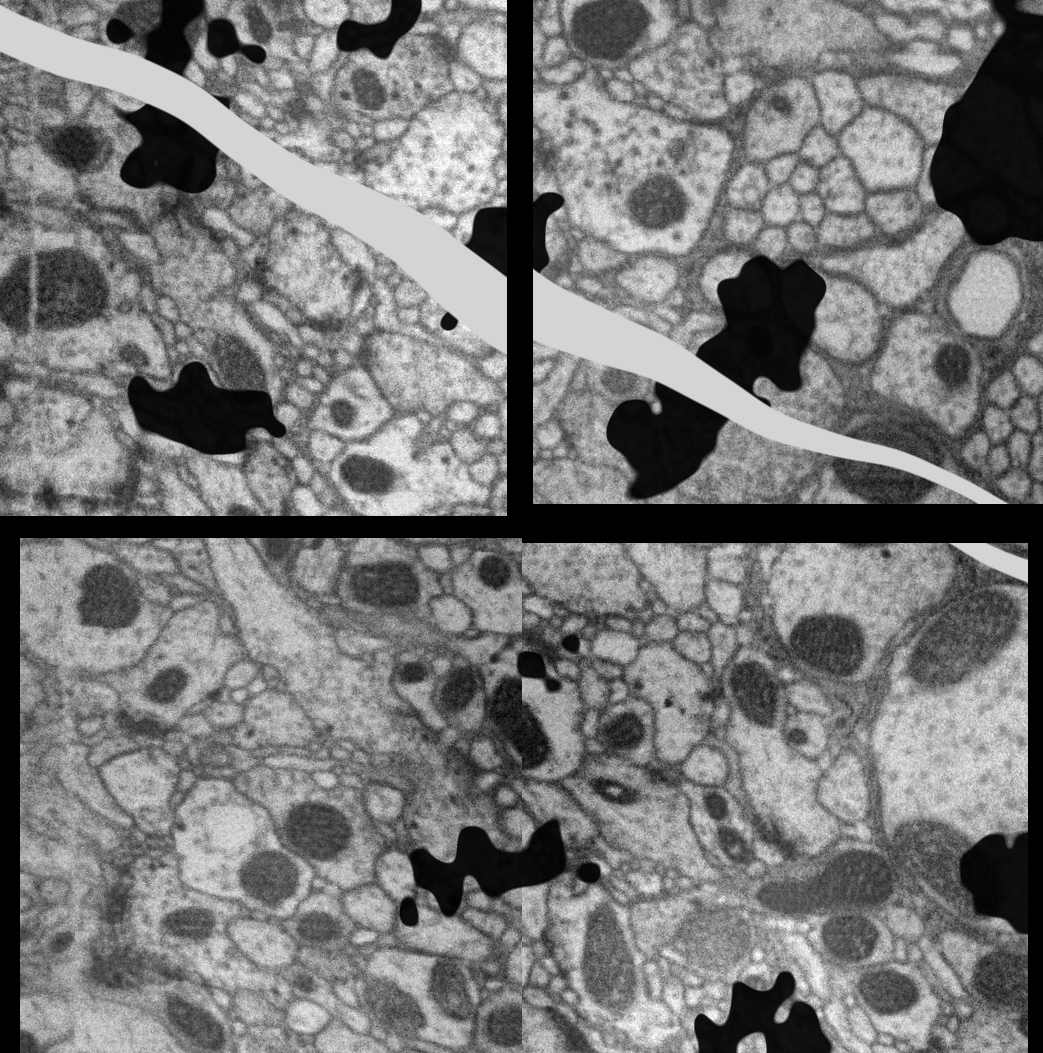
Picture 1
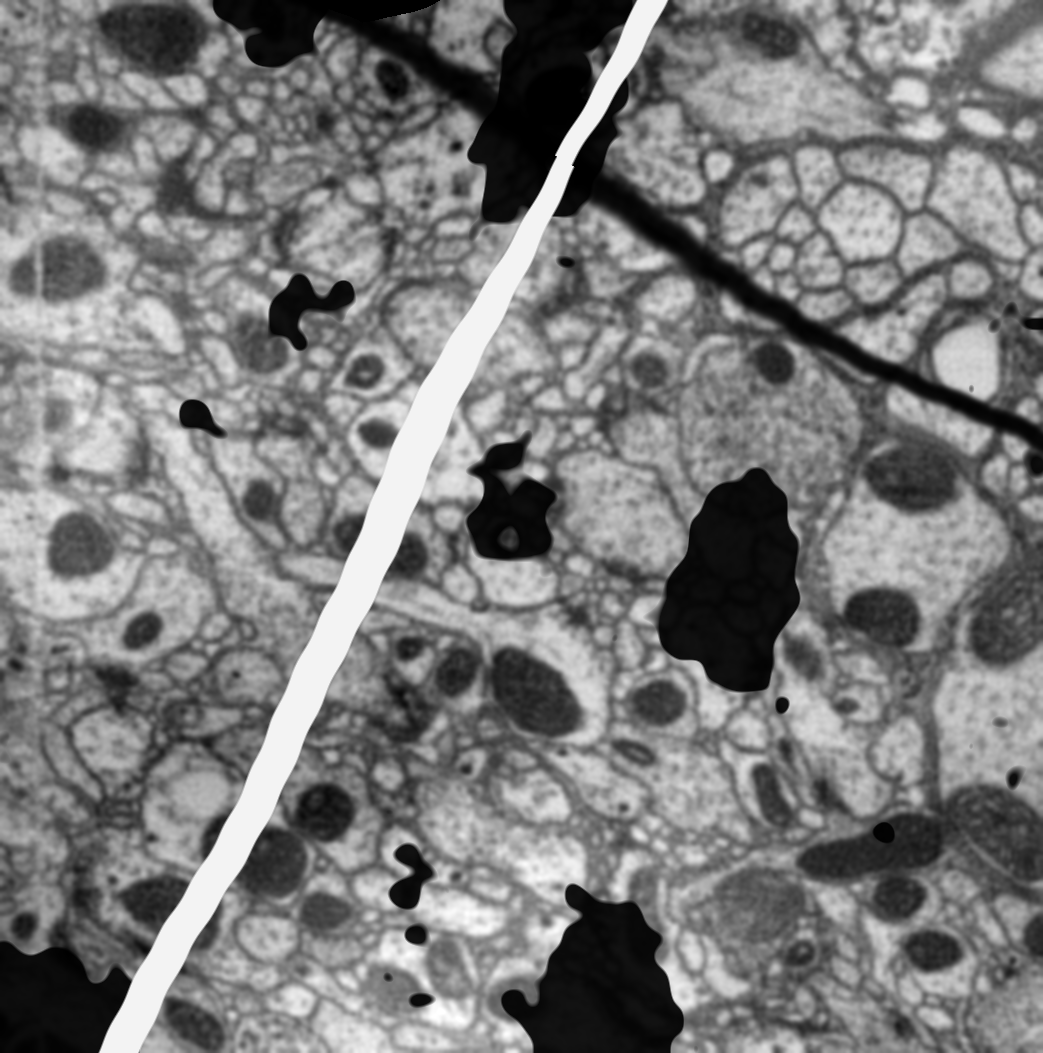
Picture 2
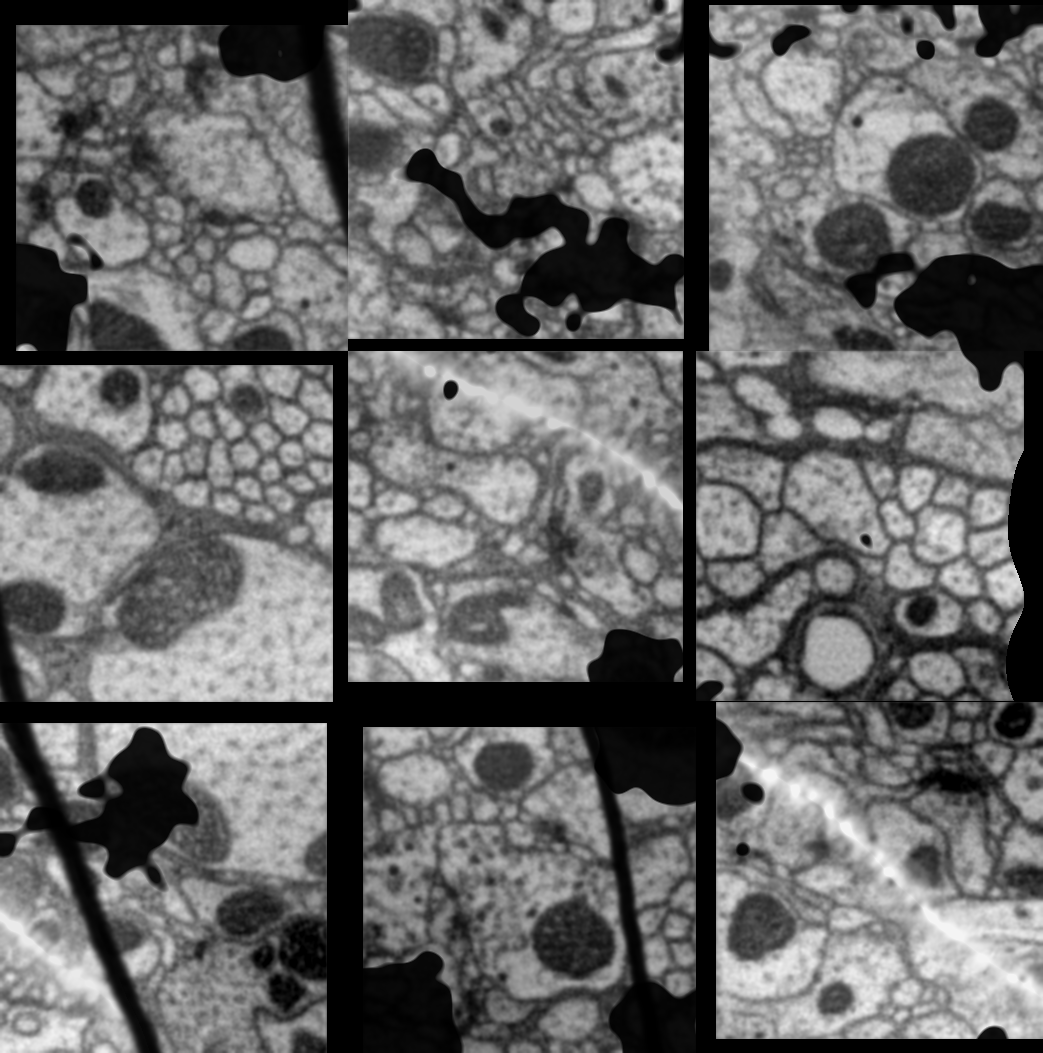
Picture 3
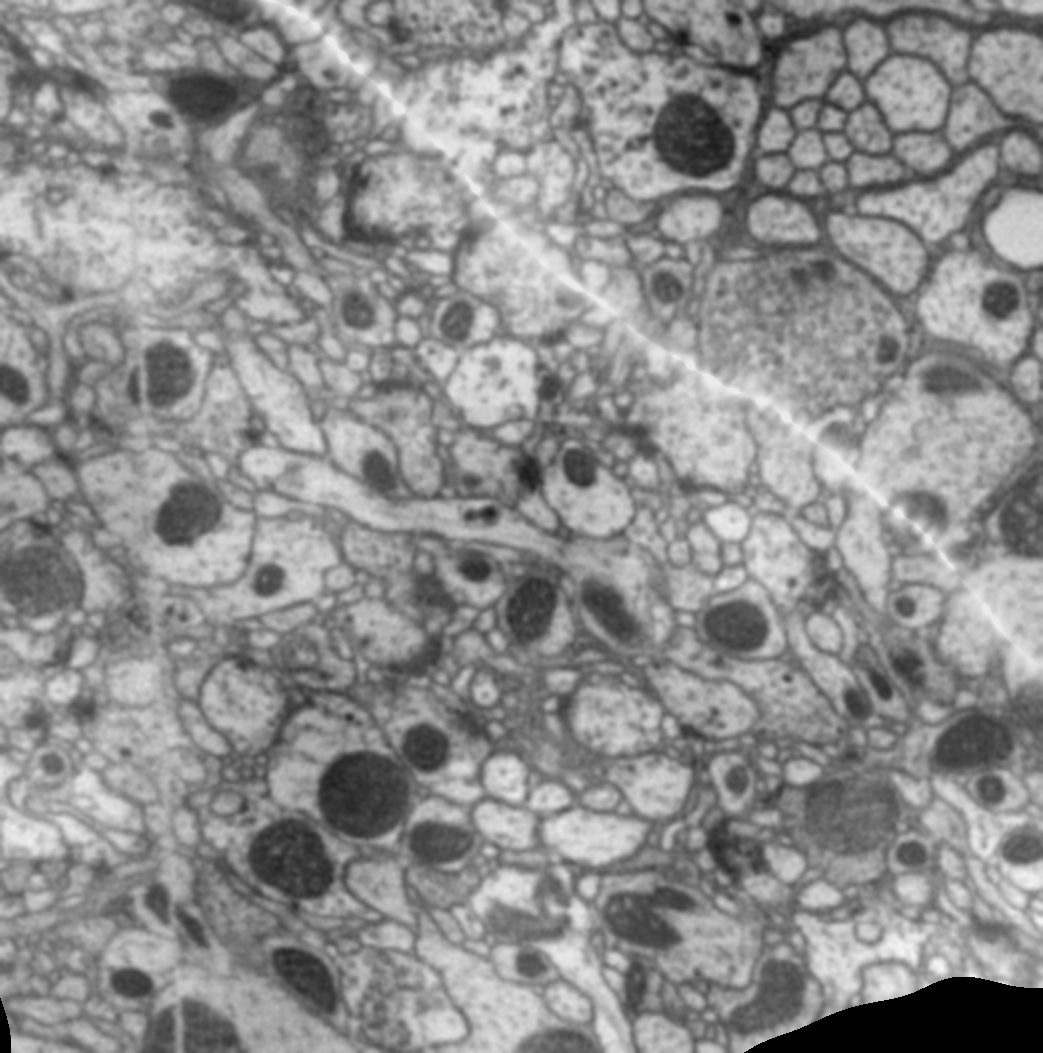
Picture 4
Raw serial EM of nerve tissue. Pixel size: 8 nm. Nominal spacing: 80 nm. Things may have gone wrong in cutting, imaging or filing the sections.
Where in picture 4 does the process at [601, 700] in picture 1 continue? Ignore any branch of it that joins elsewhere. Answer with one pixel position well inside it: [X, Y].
[707, 548]

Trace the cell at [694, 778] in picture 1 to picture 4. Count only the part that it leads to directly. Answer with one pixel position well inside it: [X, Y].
[824, 632]

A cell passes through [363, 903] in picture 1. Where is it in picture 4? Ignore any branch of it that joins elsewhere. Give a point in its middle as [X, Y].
[512, 829]

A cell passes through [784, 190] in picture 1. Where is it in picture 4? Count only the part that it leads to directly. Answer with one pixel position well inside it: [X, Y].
[809, 151]

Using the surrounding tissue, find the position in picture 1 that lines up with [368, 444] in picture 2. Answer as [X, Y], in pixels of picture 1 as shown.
[350, 483]

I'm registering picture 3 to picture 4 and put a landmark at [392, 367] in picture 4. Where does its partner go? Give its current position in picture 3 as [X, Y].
[946, 767]

